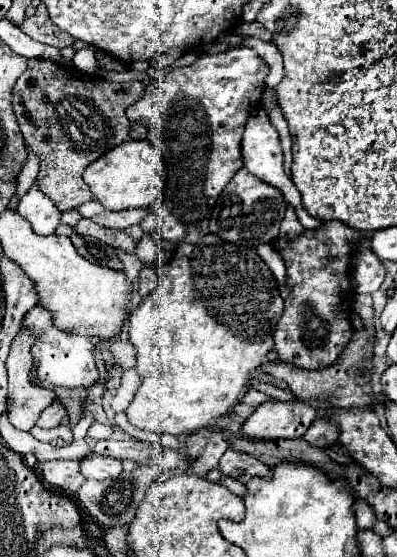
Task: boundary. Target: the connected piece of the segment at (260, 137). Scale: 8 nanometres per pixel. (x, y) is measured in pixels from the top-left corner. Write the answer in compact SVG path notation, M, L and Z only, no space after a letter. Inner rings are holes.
M260 108L256 114L252 114L248 118L248 122L246 122L246 130L244 130L244 138L242 138L242 160L244 160L244 168L250 170L250 174L254 174L260 180L272 184L274 188L278 188L284 194L284 200L296 210L296 216L298 216L298 220L300 220L300 224L304 228L316 228L316 226L320 226L320 220L314 220L304 210L302 196L298 194L298 188L294 186L292 178L284 170L284 154L282 154L282 146L280 146L280 134L272 126L272 122L268 118L268 112L264 108Z

